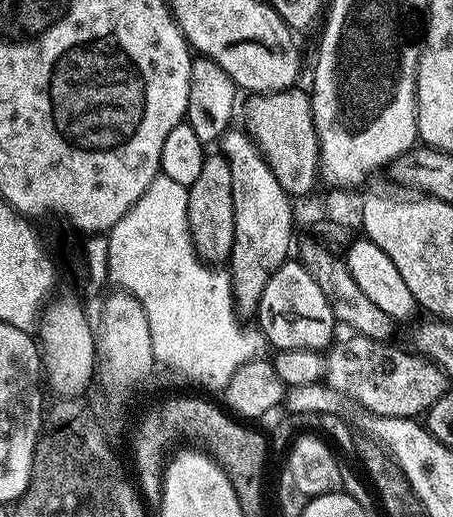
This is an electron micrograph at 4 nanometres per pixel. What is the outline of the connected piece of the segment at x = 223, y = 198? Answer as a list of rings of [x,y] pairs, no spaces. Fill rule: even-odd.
[[[206,155],[203,170],[189,190],[187,198],[187,222],[197,259],[209,266],[221,266],[233,252],[235,238],[235,206],[231,198],[231,166],[224,155]]]

